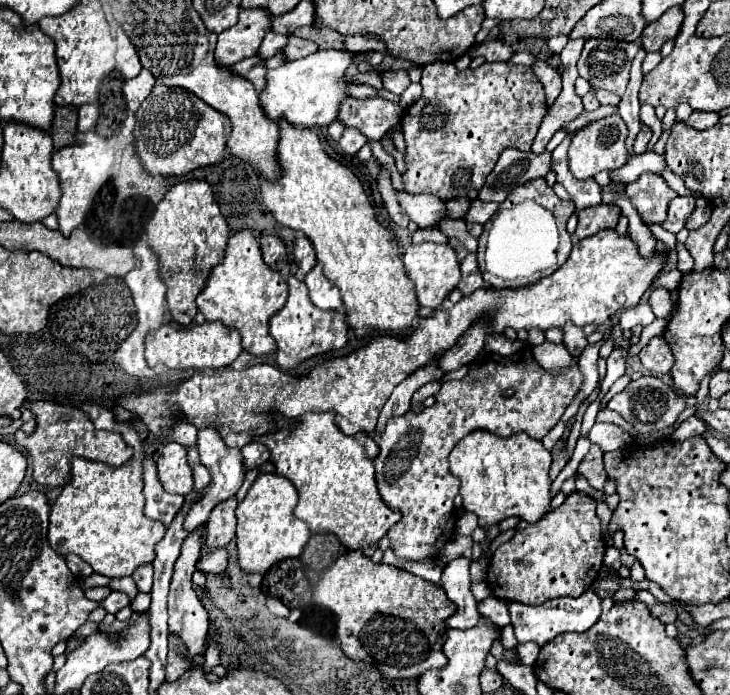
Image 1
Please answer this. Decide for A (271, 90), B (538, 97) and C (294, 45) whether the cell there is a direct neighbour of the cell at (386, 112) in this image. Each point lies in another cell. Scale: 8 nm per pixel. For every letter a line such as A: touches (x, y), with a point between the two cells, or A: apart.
A: touches (339, 106)
B: touches (401, 117)
C: apart

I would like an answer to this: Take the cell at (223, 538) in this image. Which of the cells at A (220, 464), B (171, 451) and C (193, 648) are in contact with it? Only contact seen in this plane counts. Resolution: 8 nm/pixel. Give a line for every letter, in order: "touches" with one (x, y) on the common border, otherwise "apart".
A: touches (218, 504)
B: apart
C: touches (205, 533)

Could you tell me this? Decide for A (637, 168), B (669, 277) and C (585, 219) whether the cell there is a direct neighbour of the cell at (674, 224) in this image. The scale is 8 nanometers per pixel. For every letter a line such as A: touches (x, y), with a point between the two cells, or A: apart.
A: apart
B: apart
C: apart

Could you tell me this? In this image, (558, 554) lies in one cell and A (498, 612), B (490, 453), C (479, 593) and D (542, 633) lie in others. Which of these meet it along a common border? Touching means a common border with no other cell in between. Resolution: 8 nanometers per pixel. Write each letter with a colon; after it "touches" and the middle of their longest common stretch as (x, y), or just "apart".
A: touches (499, 598)
B: touches (541, 517)
C: touches (488, 586)
D: touches (550, 598)

